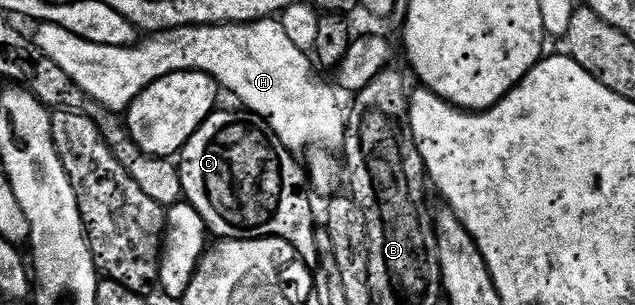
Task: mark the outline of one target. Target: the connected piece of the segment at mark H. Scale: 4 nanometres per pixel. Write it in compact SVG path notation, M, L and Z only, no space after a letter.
M263 17L260 21L244 21L240 25L183 25L177 29L153 32L145 36L148 37L145 41L143 38L126 47L106 47L102 43L90 43L86 39L78 39L78 35L70 35L66 27L57 25L40 23L35 28L34 40L37 47L63 71L69 81L74 82L91 100L106 109L127 110L138 94L150 87L150 83L171 73L202 71L220 82L227 92L229 89L244 104L241 106L247 112L255 113L266 121L276 132L278 139L282 139L284 146L290 150L307 150L312 146L332 147L330 145L344 140L346 109L345 106L340 106L340 101L336 98L337 90L332 90L322 78L316 77L312 70L313 58L305 50L294 47L278 19Z

